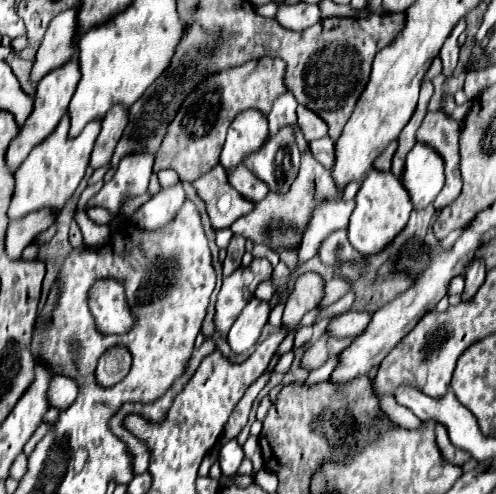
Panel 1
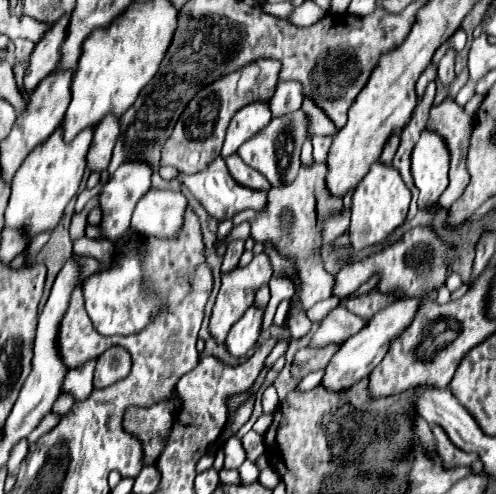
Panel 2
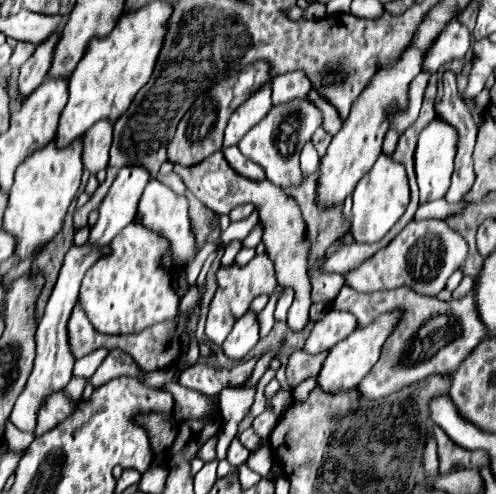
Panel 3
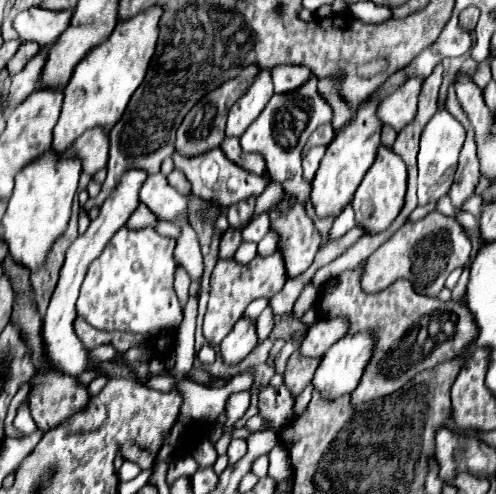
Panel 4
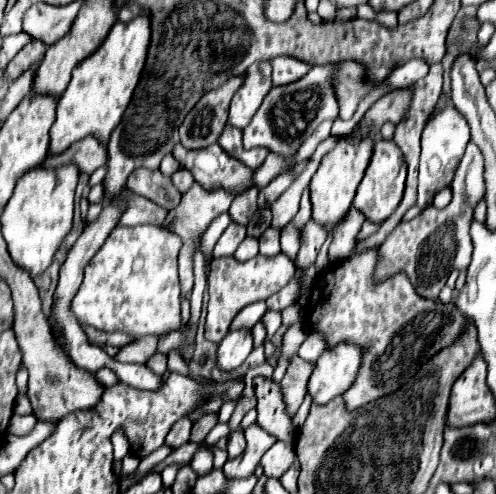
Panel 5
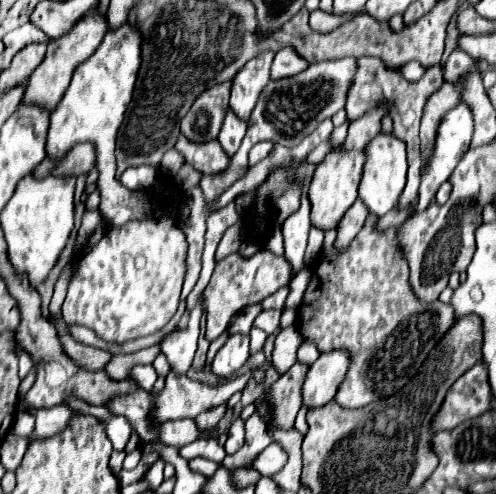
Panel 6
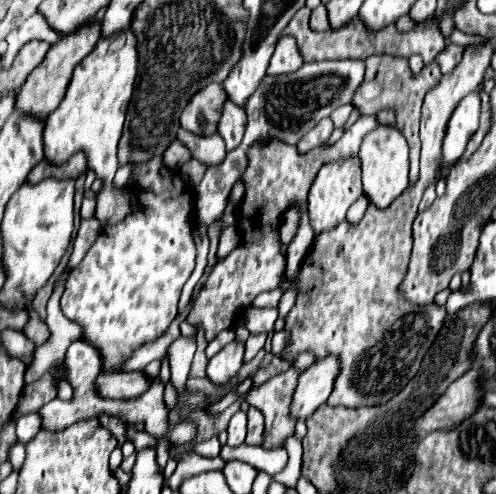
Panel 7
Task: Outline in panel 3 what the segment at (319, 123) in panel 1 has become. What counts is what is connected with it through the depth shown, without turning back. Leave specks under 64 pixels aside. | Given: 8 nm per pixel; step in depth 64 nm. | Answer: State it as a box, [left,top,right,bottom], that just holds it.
[312,92,344,134]

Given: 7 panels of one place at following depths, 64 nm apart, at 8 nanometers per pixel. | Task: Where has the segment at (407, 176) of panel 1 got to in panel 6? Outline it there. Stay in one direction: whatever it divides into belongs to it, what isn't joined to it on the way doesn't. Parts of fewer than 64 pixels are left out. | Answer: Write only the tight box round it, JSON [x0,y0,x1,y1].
[416,102,474,210]

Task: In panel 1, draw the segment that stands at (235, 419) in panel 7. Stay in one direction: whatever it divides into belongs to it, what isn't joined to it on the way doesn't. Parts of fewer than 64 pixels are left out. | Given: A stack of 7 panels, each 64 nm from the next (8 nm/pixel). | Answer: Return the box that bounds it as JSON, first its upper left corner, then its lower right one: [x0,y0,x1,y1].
[220,438,244,476]

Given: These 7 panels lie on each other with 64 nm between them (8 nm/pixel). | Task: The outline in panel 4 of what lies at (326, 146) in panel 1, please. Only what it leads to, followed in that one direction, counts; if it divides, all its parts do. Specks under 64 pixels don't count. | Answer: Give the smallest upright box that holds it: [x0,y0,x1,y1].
[304,122,334,152]

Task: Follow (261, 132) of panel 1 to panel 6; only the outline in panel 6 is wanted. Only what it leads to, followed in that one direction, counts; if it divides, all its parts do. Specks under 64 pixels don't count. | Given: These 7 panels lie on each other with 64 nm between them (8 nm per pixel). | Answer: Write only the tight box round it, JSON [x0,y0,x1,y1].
[230,50,274,120]

